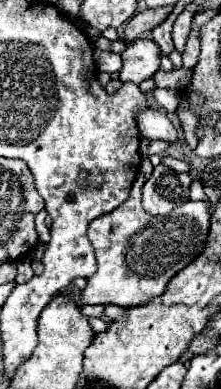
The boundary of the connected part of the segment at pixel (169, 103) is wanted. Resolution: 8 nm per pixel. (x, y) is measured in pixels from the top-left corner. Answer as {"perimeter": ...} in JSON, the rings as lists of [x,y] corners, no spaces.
{"perimeter":[[[156,88],[153,97],[161,106],[165,106],[167,113],[173,113],[177,110],[180,100],[180,93],[173,89]]]}

